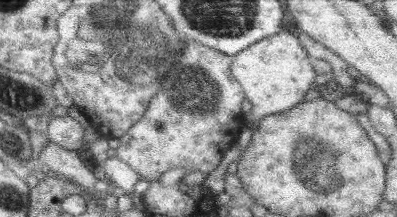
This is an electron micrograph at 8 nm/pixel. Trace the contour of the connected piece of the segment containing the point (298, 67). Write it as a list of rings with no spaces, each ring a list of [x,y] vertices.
[[[282,32],[262,42],[249,46],[233,60],[234,76],[242,83],[248,100],[255,106],[245,115],[247,127],[255,127],[265,117],[292,110],[306,100],[307,94],[316,88],[316,70],[312,57],[300,44],[300,38],[292,32]]]

